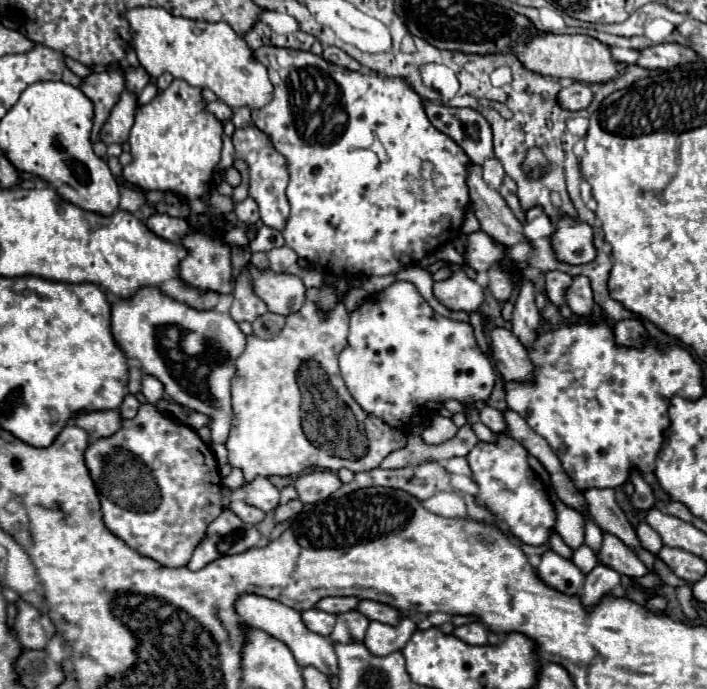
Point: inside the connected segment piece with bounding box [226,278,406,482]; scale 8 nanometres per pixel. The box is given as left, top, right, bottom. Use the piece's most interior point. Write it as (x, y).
(290, 407)

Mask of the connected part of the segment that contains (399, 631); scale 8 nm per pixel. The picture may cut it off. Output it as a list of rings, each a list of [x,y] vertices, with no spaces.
[[[402,618],[396,626],[382,624],[382,622],[370,622],[364,644],[366,648],[376,656],[386,656],[394,650],[404,648],[404,644],[410,640],[410,636],[416,632],[416,622],[410,618]]]

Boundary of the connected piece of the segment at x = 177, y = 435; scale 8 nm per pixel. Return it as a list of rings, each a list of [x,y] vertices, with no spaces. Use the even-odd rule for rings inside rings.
[[[140,404],[138,414],[132,420],[122,420],[116,434],[90,442],[84,450],[84,464],[98,490],[106,528],[132,550],[164,566],[186,566],[194,548],[204,538],[208,524],[222,512],[220,472],[214,450],[194,428],[160,412],[156,404]]]

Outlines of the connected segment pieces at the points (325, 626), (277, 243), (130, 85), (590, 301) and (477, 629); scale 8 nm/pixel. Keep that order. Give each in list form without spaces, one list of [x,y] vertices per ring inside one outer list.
[[[312,608],[312,610],[304,610],[304,612],[302,612],[302,622],[304,622],[306,628],[312,630],[314,634],[320,634],[320,636],[328,638],[330,632],[332,632],[332,624],[336,622],[336,616]]]
[[[266,225],[257,229],[255,239],[249,243],[250,250],[253,250],[252,252],[268,252],[284,245],[285,240],[282,233]]]
[[[108,64],[106,70],[120,72],[120,74],[124,76],[124,80],[126,80],[126,90],[132,92],[134,96],[138,96],[138,94],[142,92],[142,88],[150,82],[150,76],[148,76],[148,72],[144,72],[142,66],[132,68],[132,66],[128,66],[128,64],[124,64],[124,66],[122,66],[122,64]]]
[[[574,276],[572,284],[566,290],[566,304],[576,316],[590,316],[594,306],[594,296],[590,280],[586,276]]]
[[[472,622],[472,624],[466,624],[466,626],[454,628],[454,636],[460,638],[462,642],[466,642],[466,644],[472,644],[472,646],[486,646],[488,644],[486,628],[480,622]]]

